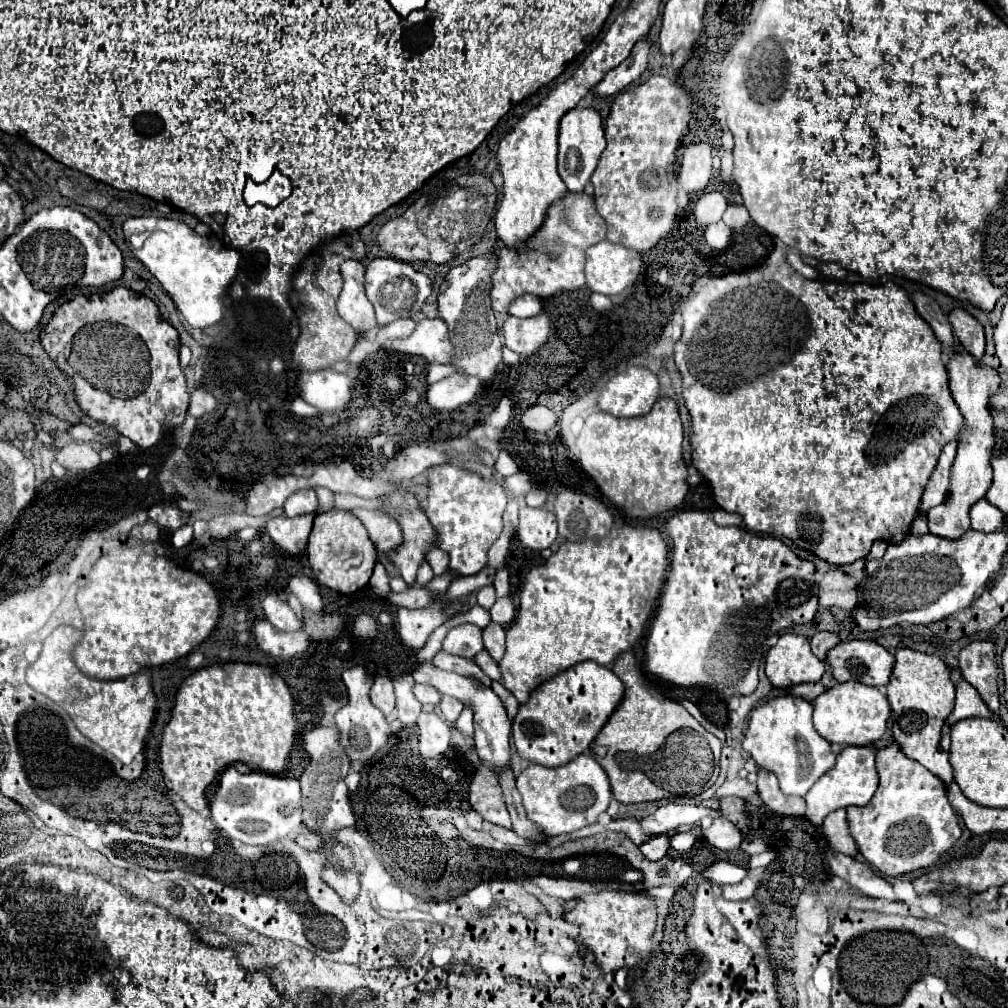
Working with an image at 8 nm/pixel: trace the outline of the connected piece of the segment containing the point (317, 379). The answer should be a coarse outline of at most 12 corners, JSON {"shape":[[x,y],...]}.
{"shape":[[304,372],[300,396],[324,412],[344,408],[354,378]]}

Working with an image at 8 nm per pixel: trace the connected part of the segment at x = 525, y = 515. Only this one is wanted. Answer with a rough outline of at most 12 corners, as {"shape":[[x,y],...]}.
{"shape":[[520,508],[518,538],[530,550],[556,540],[556,516]]}

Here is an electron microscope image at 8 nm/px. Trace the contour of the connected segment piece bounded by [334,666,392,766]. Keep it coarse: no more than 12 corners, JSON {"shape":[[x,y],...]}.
{"shape":[[344,670],[350,700],[334,716],[342,750],[366,766],[392,732],[368,702],[374,680]]}

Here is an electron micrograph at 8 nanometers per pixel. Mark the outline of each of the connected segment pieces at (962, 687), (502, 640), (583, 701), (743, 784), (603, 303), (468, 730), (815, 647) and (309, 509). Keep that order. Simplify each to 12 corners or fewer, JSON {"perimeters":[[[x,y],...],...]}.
{"perimeters":[[[964,678],[956,682],[956,706],[946,724],[994,718]],[[490,622],[484,628],[484,648],[494,660],[506,652],[506,630]],[[606,666],[540,684],[512,722],[520,758],[556,768],[588,750],[622,700]],[[740,776],[726,780],[716,798],[750,798],[756,784]],[[592,294],[590,304],[598,312],[612,308],[612,298]],[[464,708],[454,728],[462,736],[474,736],[472,710]],[[836,632],[812,636],[812,652],[820,660],[840,642]],[[298,490],[284,504],[290,518],[318,508],[314,490]]]}

